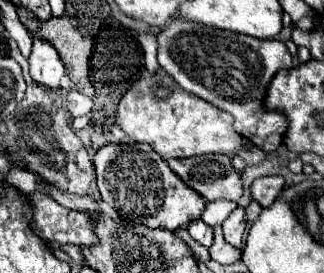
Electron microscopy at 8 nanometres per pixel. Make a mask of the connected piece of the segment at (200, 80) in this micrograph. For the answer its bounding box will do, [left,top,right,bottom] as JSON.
[157,21,291,153]

